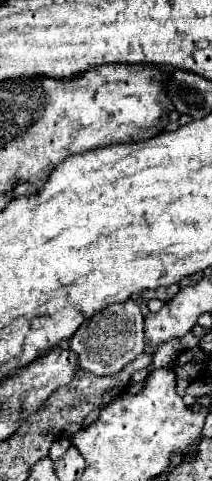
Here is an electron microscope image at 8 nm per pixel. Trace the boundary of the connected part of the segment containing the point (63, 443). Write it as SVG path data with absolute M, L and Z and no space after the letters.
M58 438L57 441L53 442L53 444L51 445L51 448L49 450L49 457L53 461L58 460L65 454L70 445L71 443L68 438Z

